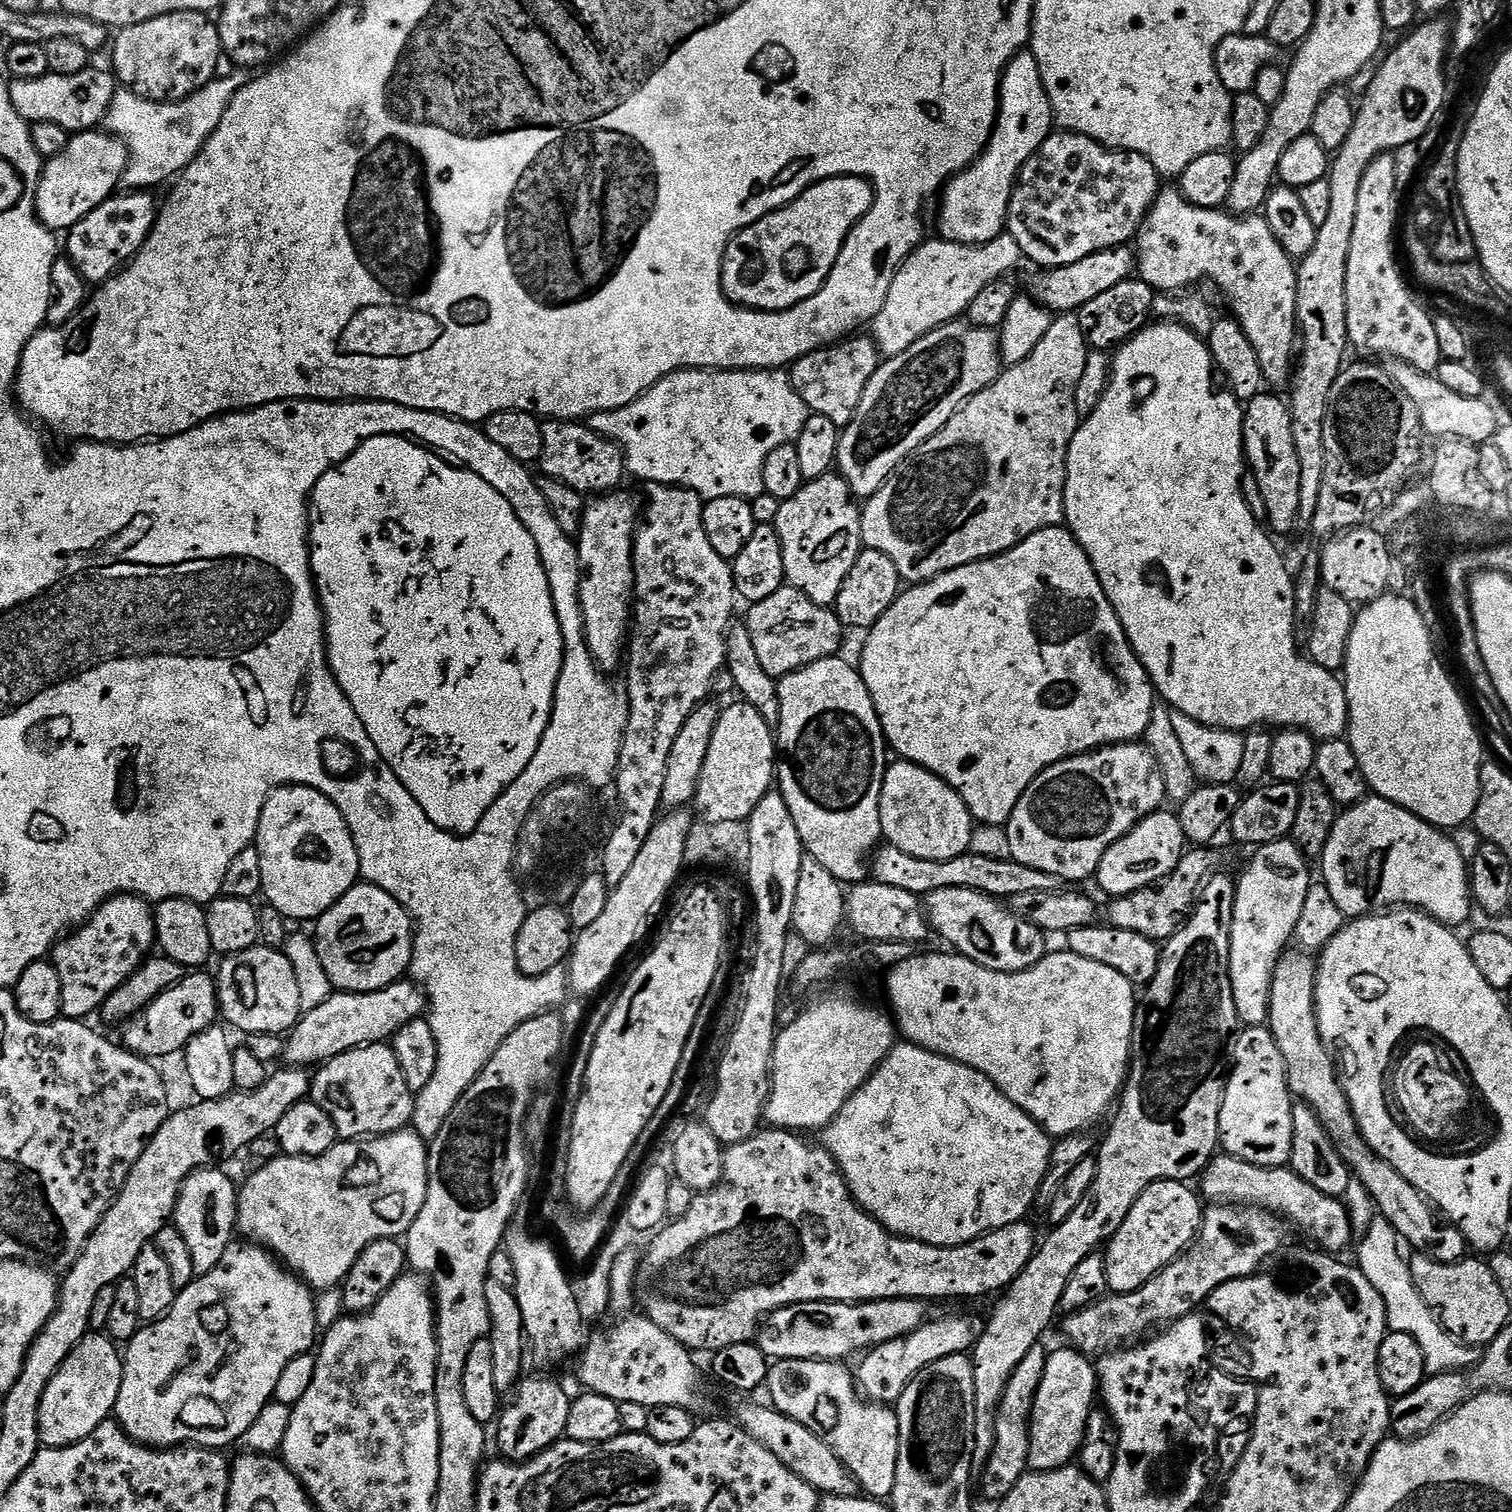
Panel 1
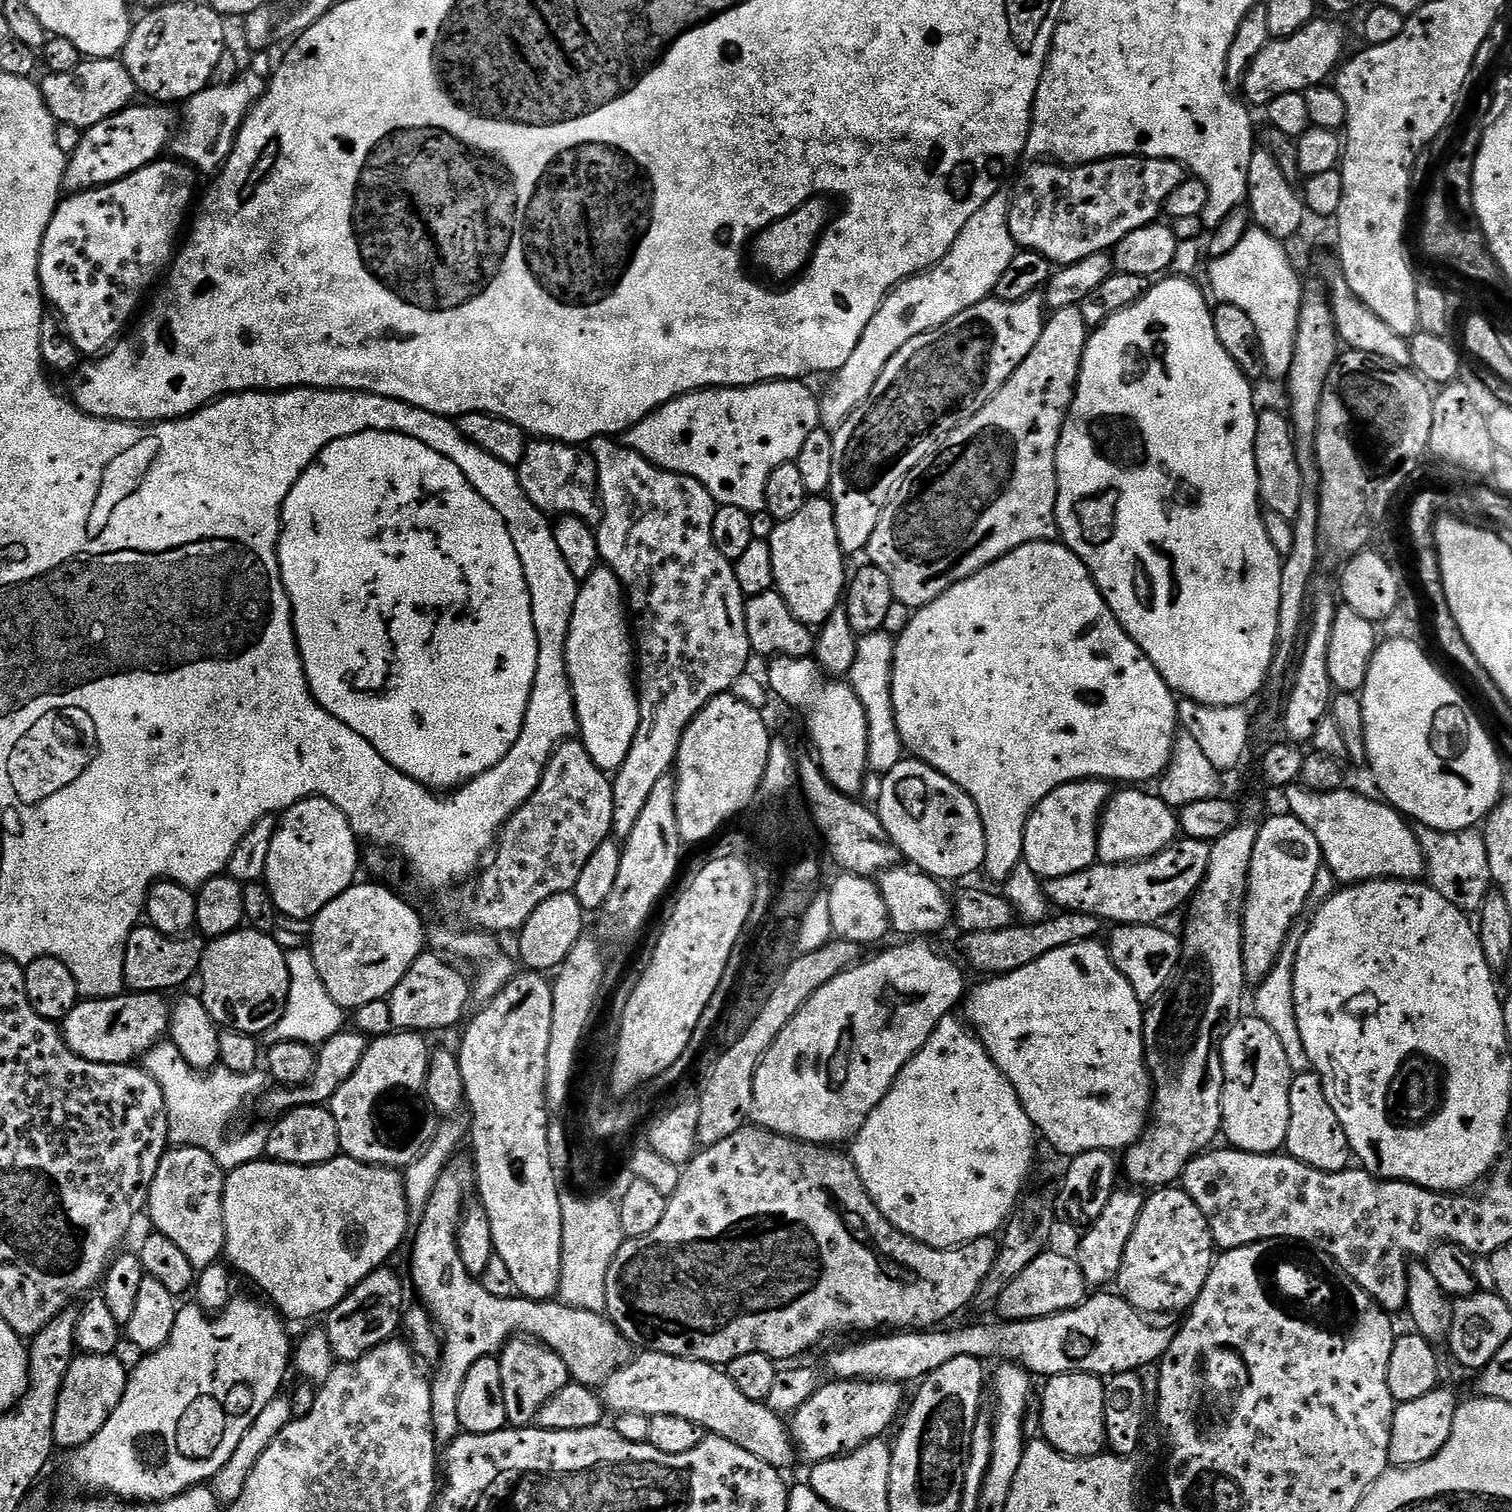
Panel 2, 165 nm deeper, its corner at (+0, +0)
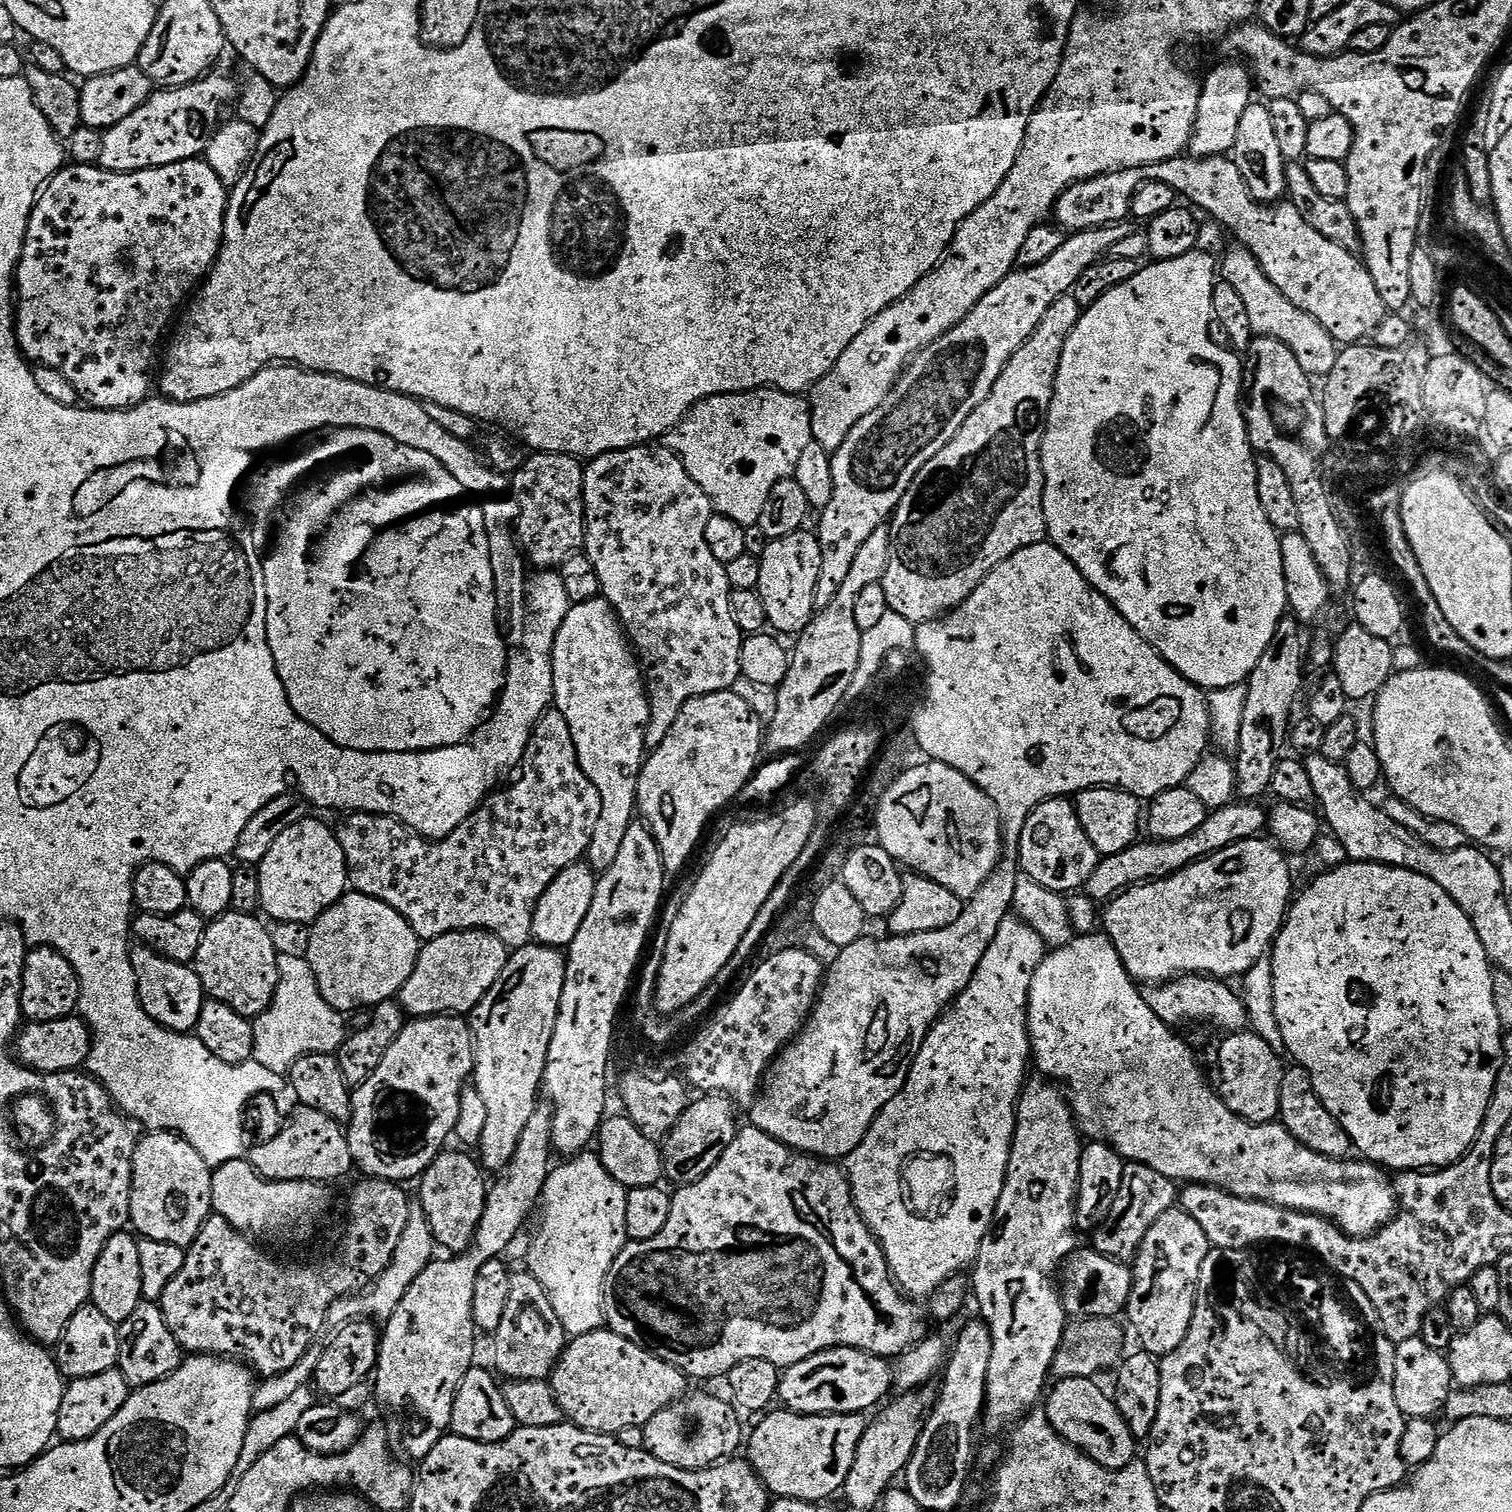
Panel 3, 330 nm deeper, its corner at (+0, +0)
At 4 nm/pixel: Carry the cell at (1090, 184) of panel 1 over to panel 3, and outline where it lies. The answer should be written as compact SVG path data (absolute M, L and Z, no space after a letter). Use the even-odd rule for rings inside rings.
M1181 154L1163 160L1157 164L1143 164L1141 168L1123 168L1117 172L1107 172L1101 176L1095 176L1089 180L1079 180L1076 184L1071 184L1058 199L1054 209L1054 220L1065 233L1085 232L1091 228L1105 228L1111 224L1123 224L1129 219L1132 211L1132 199L1134 194L1143 184L1150 182L1166 182L1175 190L1177 197L1189 200L1189 205L1201 208L1205 217L1211 218L1217 224L1221 224L1225 233L1239 247L1250 250L1254 258L1258 258L1258 266L1298 306L1298 310L1306 310L1310 318L1322 322L1326 330L1336 340L1340 346L1356 346L1367 338L1375 337L1376 331L1382 326L1383 320L1390 315L1390 310L1386 302L1378 295L1378 286L1374 286L1374 278L1370 278L1368 268L1364 265L1363 259L1357 253L1342 250L1342 246L1337 246L1330 242L1330 238L1322 238L1318 230L1314 230L1302 219L1302 214L1294 210L1294 206L1287 202L1277 202L1274 204L1259 204L1250 194L1238 166L1228 156L1194 156L1191 154Z

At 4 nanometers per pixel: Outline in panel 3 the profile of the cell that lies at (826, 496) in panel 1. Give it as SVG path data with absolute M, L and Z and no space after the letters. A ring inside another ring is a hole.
M801 530L786 534L786 538L769 540L766 550L759 556L760 569L755 591L762 598L762 606L766 606L768 628L781 637L799 637L812 625L812 617L817 611L816 587L822 570L822 546L819 535L808 531Z

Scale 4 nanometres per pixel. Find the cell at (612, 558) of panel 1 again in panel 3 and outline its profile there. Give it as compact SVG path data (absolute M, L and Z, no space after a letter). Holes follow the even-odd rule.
M597 598L581 604L572 604L562 626L551 641L554 708L566 718L570 734L574 734L578 762L586 778L590 778L590 782L598 786L598 795L602 797L602 815L595 826L594 838L590 838L586 862L593 872L603 874L610 870L610 866L614 866L622 842L626 839L626 830L630 830L638 816L638 778L646 759L644 739L650 722L648 690L644 686L640 661L609 600Z

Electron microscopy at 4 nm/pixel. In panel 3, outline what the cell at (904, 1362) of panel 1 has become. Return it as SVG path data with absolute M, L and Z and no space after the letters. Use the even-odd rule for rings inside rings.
M772 1410L763 1417L764 1420L756 1429L751 1429L746 1440L746 1459L756 1473L767 1485L769 1493L776 1498L794 1498L825 1502L832 1495L839 1493L846 1482L846 1474L850 1474L850 1466L854 1466L854 1454L858 1454L858 1442L862 1442L862 1434L866 1427L863 1415L847 1416L846 1414L830 1414L829 1416L807 1416L802 1412Z

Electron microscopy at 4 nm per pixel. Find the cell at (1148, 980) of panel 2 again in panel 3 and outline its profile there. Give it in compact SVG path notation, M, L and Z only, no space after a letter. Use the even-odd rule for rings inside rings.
M1180 974L1174 980L1145 987L1142 995L1150 1010L1154 1010L1154 1014L1158 1014L1158 1018L1169 1026L1180 1026L1176 1024L1188 1024L1193 1020L1196 1024L1209 1024L1217 1028L1220 1034L1243 1032L1249 1027L1247 1008L1241 993L1228 984L1231 983L1215 976Z

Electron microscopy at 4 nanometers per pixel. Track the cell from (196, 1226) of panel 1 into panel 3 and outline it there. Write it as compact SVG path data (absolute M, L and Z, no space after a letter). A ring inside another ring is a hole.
M152 1132L151 1134L139 1141L134 1154L134 1174L132 1175L132 1193L130 1194L130 1214L132 1215L130 1224L133 1229L143 1239L153 1240L154 1242L174 1242L174 1246L187 1249L188 1245L194 1242L194 1238L198 1238L198 1234L202 1230L202 1226L207 1222L209 1216L213 1215L212 1211L212 1173L213 1169L209 1168L206 1162L202 1162L202 1154L198 1154L198 1150L194 1150L194 1146L183 1136L175 1132Z

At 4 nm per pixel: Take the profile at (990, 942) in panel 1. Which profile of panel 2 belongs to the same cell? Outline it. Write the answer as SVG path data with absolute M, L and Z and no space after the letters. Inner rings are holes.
M897 866L886 869L878 876L880 885L880 897L882 902L886 902L888 911L888 923L893 933L897 932L900 938L928 938L931 932L940 932L947 924L951 925L954 920L954 910L950 901L950 896L944 893L944 888L935 880L935 875L929 874L924 870L917 870L915 867Z

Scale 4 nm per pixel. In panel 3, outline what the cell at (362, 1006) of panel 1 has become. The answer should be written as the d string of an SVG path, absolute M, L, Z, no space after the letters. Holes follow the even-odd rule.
M451 932L427 941L420 949L416 968L410 978L400 987L398 999L405 1013L412 1018L442 1016L445 1014L471 1014L486 998L490 986L498 982L502 970L508 964L510 950L493 932Z

